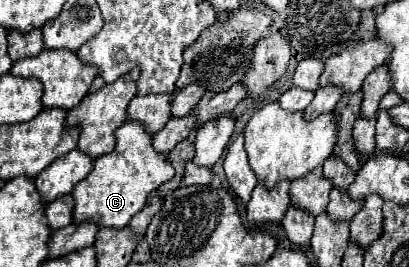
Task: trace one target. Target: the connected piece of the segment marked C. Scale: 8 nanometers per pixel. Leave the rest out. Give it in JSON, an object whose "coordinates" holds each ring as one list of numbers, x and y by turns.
{"coordinates":[[126,121,116,131,116,149,108,155,96,157,90,175,74,187,74,223,90,221,122,229,146,205,148,195,172,177,174,167,168,163,166,155,154,151,152,135,144,131,144,125]]}

